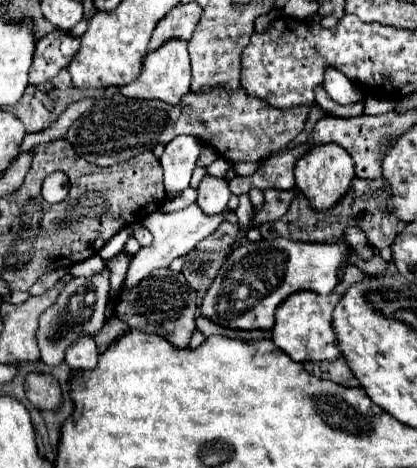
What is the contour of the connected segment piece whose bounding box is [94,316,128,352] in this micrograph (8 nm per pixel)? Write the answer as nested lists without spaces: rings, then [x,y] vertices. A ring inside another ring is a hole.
[[[116,316],[108,318],[104,322],[104,326],[102,326],[102,330],[98,332],[98,336],[94,336],[96,346],[98,346],[98,352],[104,352],[108,348],[108,344],[114,342],[116,338],[120,338],[126,330],[128,330],[128,326],[120,318],[116,318]]]

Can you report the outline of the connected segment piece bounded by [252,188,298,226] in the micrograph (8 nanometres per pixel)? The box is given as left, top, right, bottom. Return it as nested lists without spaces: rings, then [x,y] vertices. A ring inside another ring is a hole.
[[[296,188],[294,190],[264,190],[264,208],[252,216],[252,226],[282,218],[296,194],[298,194]]]

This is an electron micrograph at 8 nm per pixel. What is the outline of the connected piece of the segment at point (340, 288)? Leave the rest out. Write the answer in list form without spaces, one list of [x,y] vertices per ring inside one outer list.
[[[348,266],[345,269],[345,274],[341,283],[337,284],[334,292],[343,295],[352,284],[362,281],[364,278],[368,277],[365,273],[359,270],[355,266]]]

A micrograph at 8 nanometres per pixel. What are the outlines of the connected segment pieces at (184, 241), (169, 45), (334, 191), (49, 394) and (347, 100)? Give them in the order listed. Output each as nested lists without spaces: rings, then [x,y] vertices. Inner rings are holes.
[[[198,204],[194,206],[188,206],[180,212],[174,212],[174,214],[160,214],[160,212],[152,212],[144,224],[146,228],[154,234],[154,242],[146,248],[140,248],[140,252],[134,256],[134,260],[130,262],[130,268],[128,268],[128,274],[126,274],[126,280],[124,280],[124,286],[136,286],[142,278],[150,276],[152,270],[156,268],[162,268],[162,266],[170,266],[170,262],[178,256],[184,256],[188,254],[190,250],[194,250],[194,246],[208,238],[210,234],[214,234],[214,230],[218,230],[218,226],[226,220],[226,214],[230,214],[230,210],[222,212],[222,214],[202,214],[202,208]]]
[[[186,40],[164,42],[158,50],[146,56],[140,78],[122,86],[120,92],[128,98],[150,98],[150,100],[164,100],[168,104],[178,104],[180,98],[190,90],[190,56],[186,46],[188,46]]]
[[[310,146],[310,150],[302,158],[298,158],[294,166],[294,176],[298,190],[310,200],[310,204],[316,210],[326,210],[334,206],[350,188],[350,180],[354,178],[354,160],[350,158],[350,154],[346,154],[346,150],[342,150],[342,146]]]
[[[30,372],[24,382],[26,396],[30,404],[38,410],[56,410],[62,402],[62,392],[60,384],[52,374],[42,374],[42,372]]]
[[[326,68],[324,70],[324,90],[338,104],[356,104],[364,100],[364,92],[356,88],[340,70]]]

